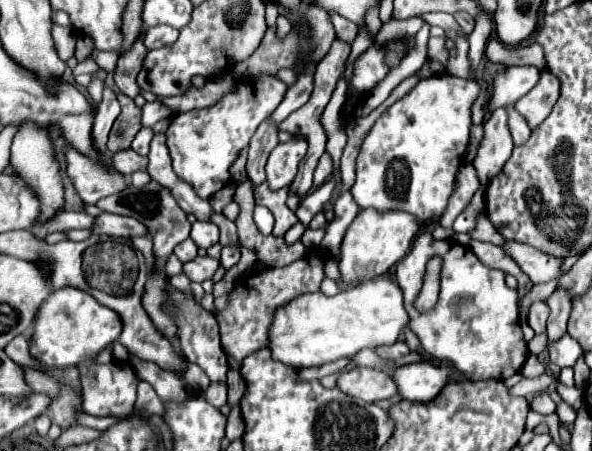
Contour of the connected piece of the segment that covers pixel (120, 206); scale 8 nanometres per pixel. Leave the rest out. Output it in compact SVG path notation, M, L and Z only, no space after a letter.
M154 179L148 185L144 185L142 189L126 187L120 193L114 193L114 195L108 195L108 197L100 199L96 205L102 211L116 213L116 215L128 215L128 217L134 217L140 223L144 223L148 227L148 233L150 233L152 241L154 241L154 255L158 259L162 259L162 261L174 251L174 247L178 243L188 239L188 235L190 235L190 227L192 225L190 225L190 221L186 217L186 211L180 209L176 199L172 197L172 191L168 187L164 187L164 185L160 185Z

